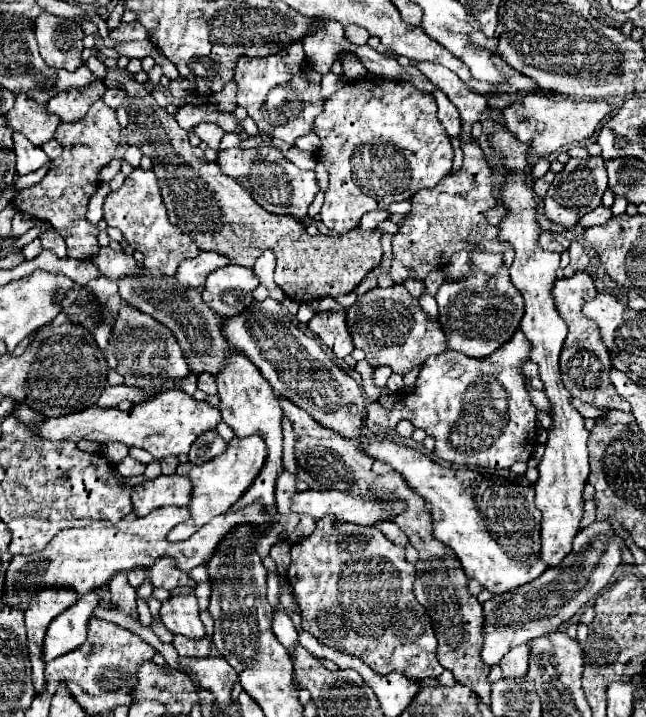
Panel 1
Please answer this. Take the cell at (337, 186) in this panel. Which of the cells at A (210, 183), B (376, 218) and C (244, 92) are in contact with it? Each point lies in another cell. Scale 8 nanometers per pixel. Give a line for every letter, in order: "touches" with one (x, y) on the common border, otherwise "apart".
A: touches (346, 232)
B: touches (368, 212)
C: touches (318, 115)

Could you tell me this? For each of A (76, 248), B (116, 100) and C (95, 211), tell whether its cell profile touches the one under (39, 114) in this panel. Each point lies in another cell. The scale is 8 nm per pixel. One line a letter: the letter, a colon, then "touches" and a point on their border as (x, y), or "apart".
A: touches (56, 129)
B: apart
C: apart

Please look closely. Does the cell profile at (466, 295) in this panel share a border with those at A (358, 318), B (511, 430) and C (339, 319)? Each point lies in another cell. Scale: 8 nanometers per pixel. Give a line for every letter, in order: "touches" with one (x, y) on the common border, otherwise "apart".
A: touches (444, 333)
B: touches (486, 356)
C: apart

